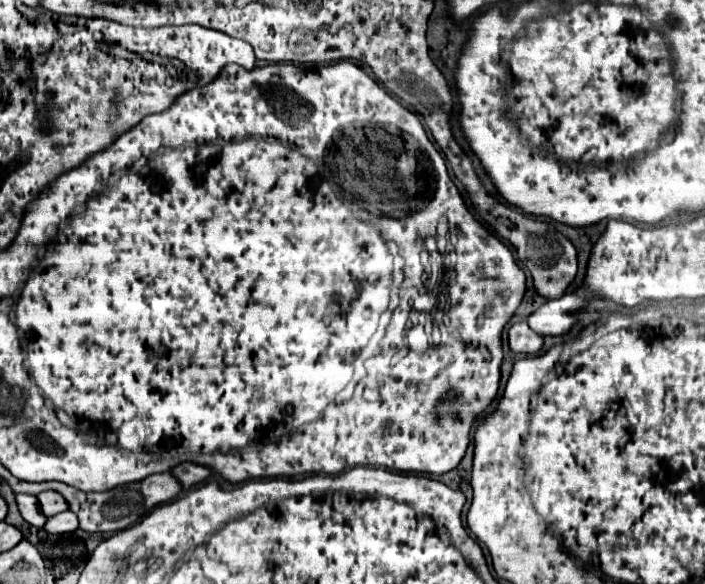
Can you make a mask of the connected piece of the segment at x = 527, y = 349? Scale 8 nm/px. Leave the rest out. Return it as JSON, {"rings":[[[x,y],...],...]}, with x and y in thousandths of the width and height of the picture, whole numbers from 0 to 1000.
{"rings":[[[745,550],[728,553],[722,563],[722,594],[728,604],[762,608],[770,594],[770,574],[759,570]]]}

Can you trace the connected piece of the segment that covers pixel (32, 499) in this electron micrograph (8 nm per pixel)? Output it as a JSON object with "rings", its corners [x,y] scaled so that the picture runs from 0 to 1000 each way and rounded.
{"rings":[[[24,848],[24,861],[27,861],[27,875],[30,875],[33,889],[35,889],[41,899],[58,906],[58,902],[67,896],[67,885],[58,878],[50,848]]]}

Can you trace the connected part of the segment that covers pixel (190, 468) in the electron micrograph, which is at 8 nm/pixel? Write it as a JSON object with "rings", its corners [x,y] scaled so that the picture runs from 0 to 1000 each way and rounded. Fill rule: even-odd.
{"rings":[[[262,789],[262,793],[254,793],[254,796],[245,803],[245,810],[248,810],[248,817],[257,824],[257,830],[260,830],[262,837],[268,837],[268,834],[285,827],[288,820],[294,820],[294,817],[299,813],[299,803],[291,800],[291,796],[279,796],[279,793]]]}

